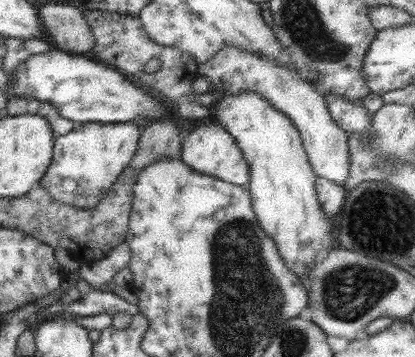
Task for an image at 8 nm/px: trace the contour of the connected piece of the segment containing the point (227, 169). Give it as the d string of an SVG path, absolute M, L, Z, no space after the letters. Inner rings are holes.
M213 122L198 123L192 131L184 134L182 151L178 159L195 173L208 175L232 185L246 187L248 184L249 168L236 140L222 126Z

